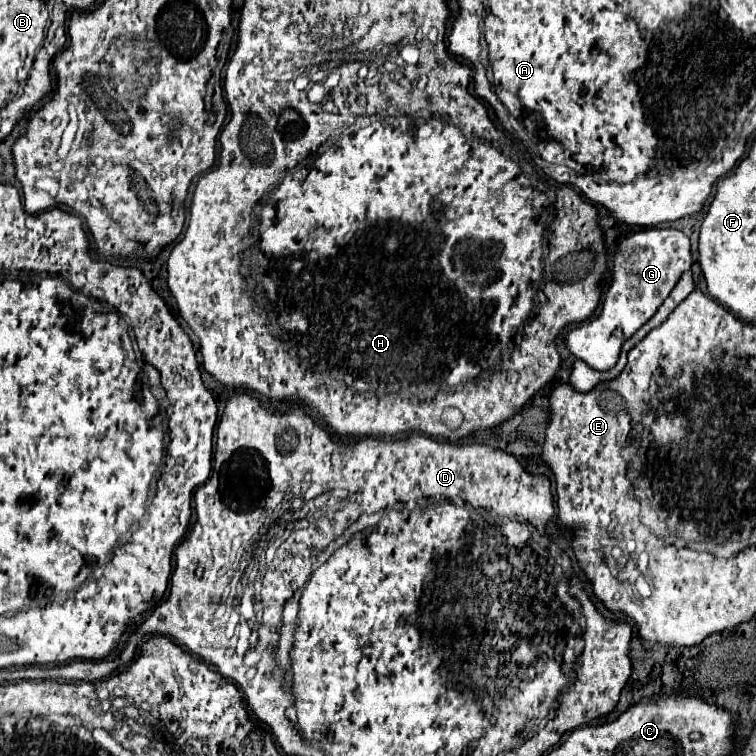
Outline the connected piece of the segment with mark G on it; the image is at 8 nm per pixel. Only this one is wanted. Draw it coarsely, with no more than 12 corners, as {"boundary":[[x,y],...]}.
{"boundary":[[677,229],[617,247],[601,313],[565,347],[597,371],[655,315],[693,257]]}

